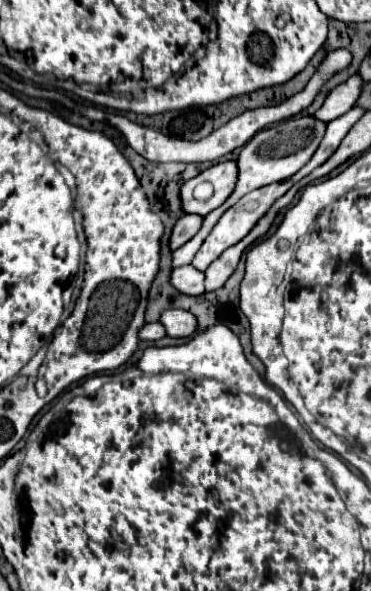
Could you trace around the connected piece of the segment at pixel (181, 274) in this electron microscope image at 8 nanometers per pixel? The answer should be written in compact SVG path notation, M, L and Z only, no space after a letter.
M183 265L177 267L171 273L171 285L179 291L179 293L187 293L187 295L201 295L205 293L205 273L191 267L191 265Z

